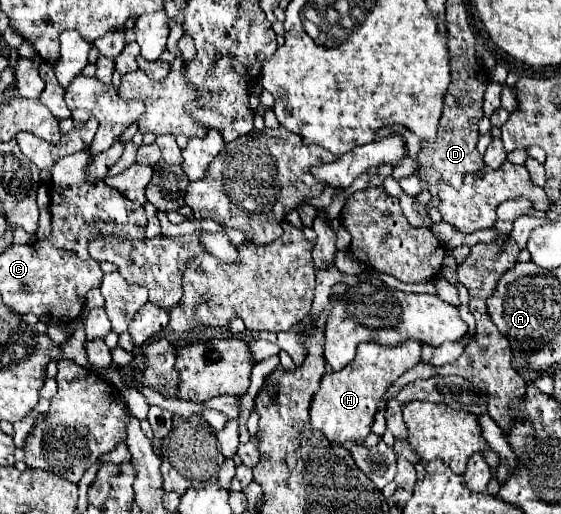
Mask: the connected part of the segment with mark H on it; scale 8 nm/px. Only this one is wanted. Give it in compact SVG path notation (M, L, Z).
M416 340L402 342L400 346L386 348L380 344L364 342L356 350L356 358L340 372L322 376L320 390L316 392L310 408L310 420L330 442L344 444L350 440L364 440L370 434L370 426L378 412L378 404L388 386L400 378L406 370L420 362L422 344Z

